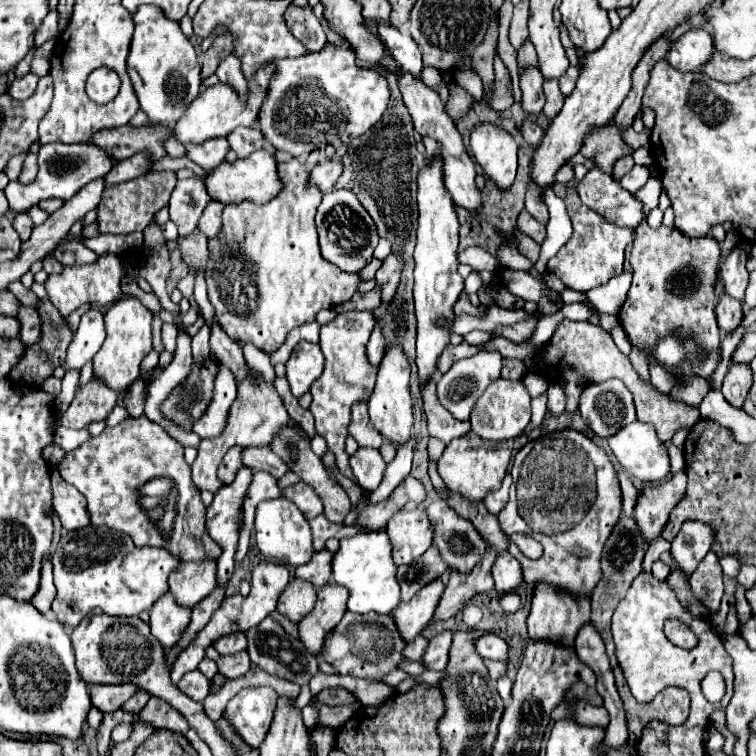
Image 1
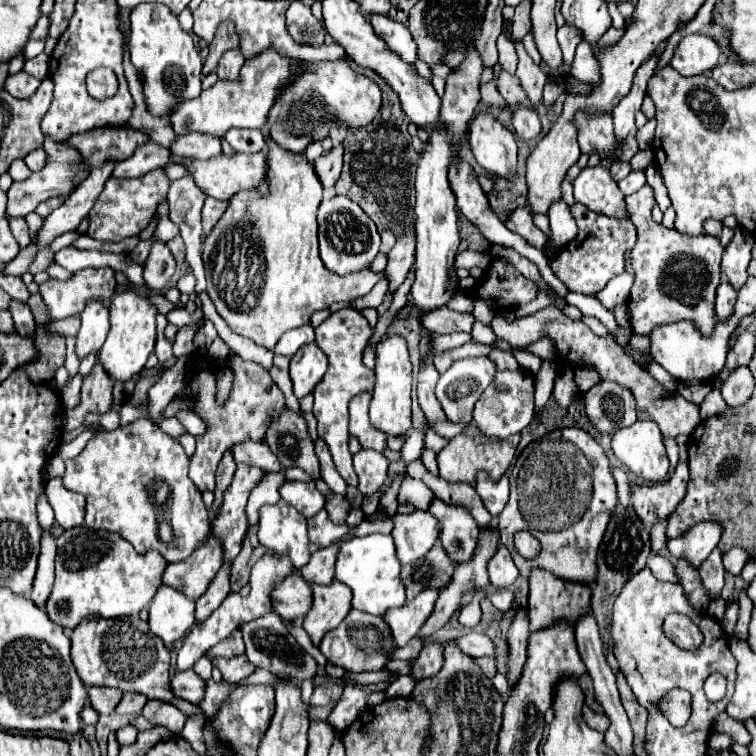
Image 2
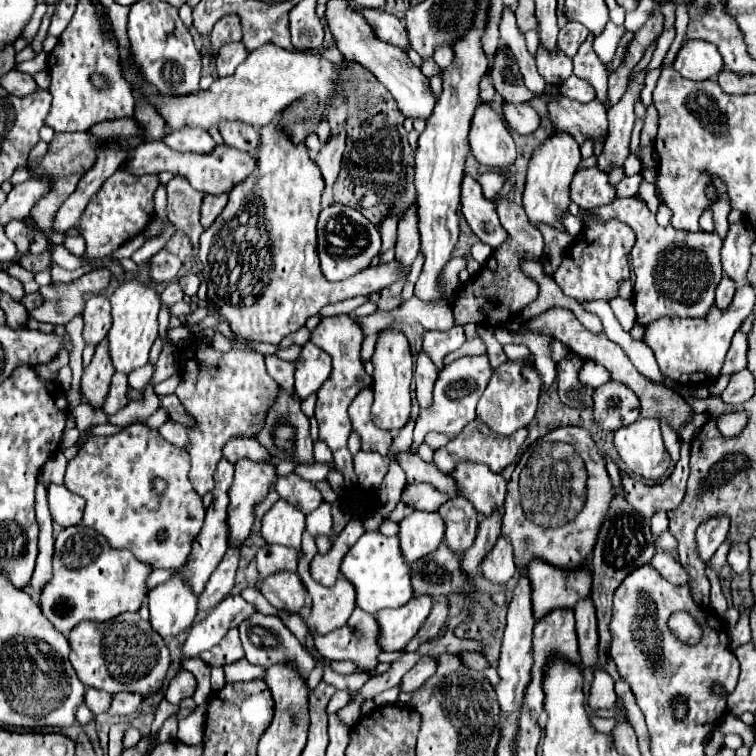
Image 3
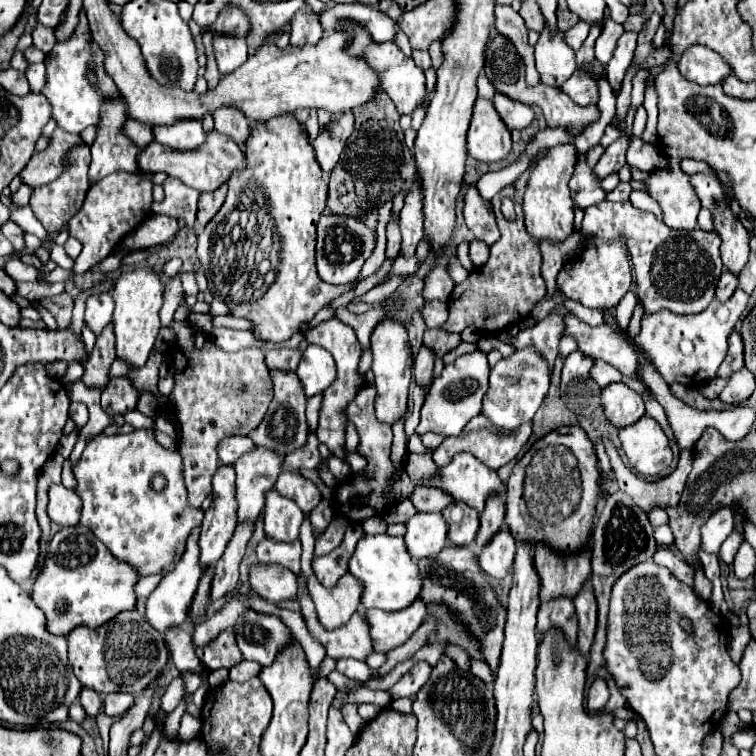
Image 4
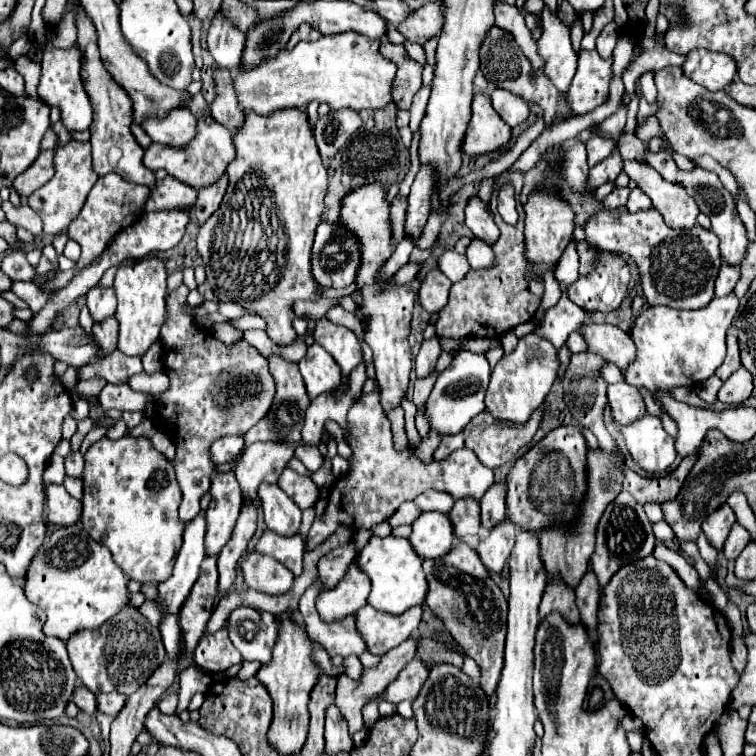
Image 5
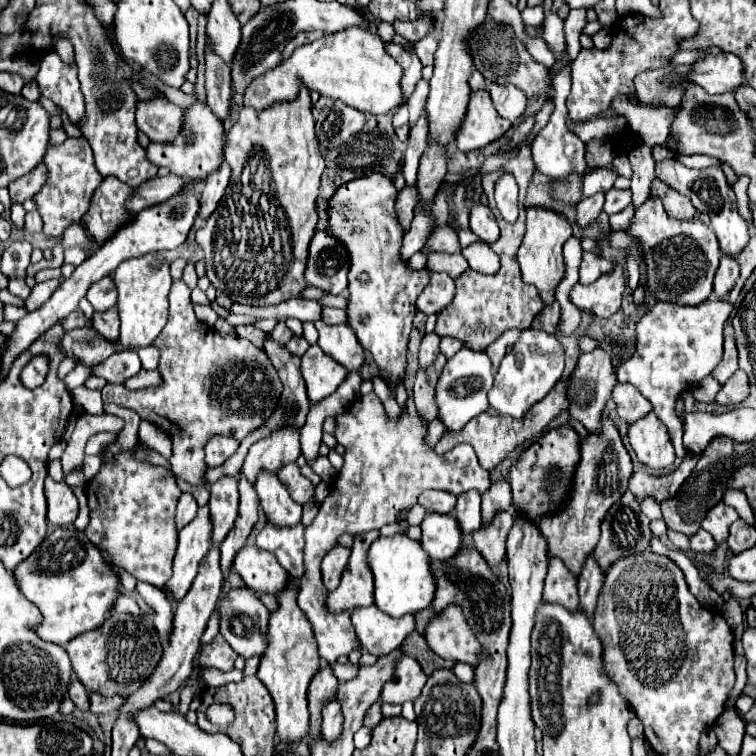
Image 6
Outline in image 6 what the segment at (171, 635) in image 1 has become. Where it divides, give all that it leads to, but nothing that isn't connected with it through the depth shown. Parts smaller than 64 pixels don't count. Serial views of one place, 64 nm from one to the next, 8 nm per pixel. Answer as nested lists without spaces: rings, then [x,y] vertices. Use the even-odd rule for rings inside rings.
[[[208,506],[200,508],[196,518],[186,524],[178,534],[178,550],[174,556],[174,576],[164,584],[164,592],[172,594],[174,602],[182,600],[198,574],[198,564],[210,550],[210,514]]]

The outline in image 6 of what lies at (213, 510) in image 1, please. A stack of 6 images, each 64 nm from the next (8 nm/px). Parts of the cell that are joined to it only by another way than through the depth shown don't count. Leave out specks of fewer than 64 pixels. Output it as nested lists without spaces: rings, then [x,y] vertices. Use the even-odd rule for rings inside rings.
[[[282,428],[272,436],[252,444],[240,474],[244,474],[248,482],[254,486],[256,474],[260,470],[268,470],[276,474],[280,466],[286,466],[288,462],[296,462],[296,458],[302,454],[298,438],[300,438],[300,432],[296,432],[294,428]]]

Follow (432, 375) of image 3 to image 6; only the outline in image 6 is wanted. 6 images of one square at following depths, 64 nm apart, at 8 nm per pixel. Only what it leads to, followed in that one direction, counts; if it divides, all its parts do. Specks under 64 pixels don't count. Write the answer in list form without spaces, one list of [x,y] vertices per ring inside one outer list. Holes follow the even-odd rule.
[[[432,332],[432,334],[426,334],[424,336],[424,340],[420,344],[420,354],[418,354],[418,360],[420,360],[420,368],[422,370],[428,368],[436,360],[436,356],[440,354],[438,344],[440,344],[440,336],[438,334]]]

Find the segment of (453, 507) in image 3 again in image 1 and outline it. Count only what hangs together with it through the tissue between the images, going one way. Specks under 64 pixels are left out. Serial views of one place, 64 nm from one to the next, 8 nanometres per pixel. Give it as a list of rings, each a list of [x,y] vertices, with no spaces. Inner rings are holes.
[[[442,498],[434,500],[426,508],[428,520],[434,528],[434,544],[440,550],[440,556],[456,572],[472,572],[476,562],[484,558],[486,544],[476,532],[476,528],[460,518]]]

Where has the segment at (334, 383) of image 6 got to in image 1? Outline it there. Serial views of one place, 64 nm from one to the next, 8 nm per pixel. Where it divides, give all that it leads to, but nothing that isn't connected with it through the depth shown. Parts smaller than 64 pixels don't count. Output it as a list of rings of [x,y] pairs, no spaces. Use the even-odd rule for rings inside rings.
[[[306,340],[298,342],[290,360],[286,362],[286,370],[288,370],[288,382],[292,388],[292,394],[300,398],[304,392],[310,390],[312,382],[324,370],[324,356],[320,346]]]

